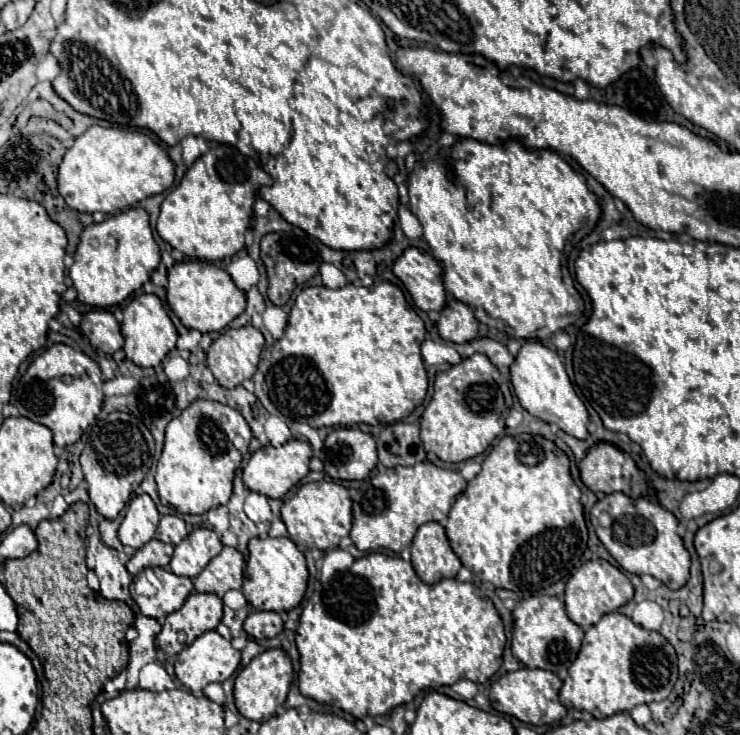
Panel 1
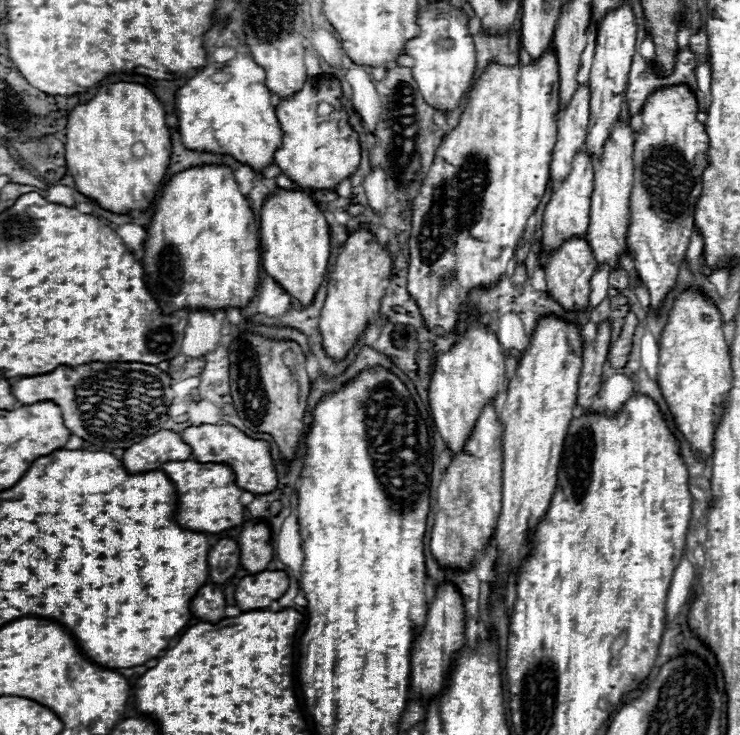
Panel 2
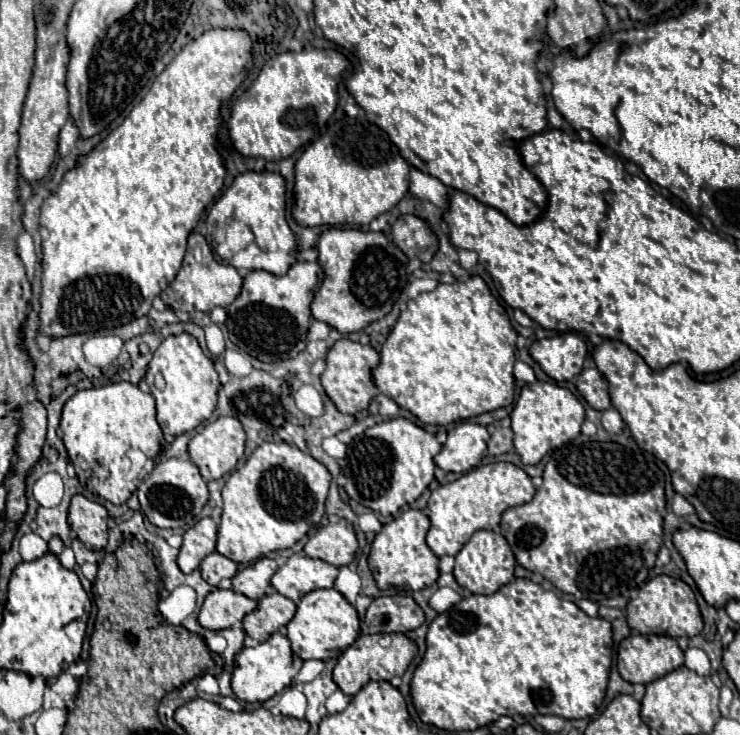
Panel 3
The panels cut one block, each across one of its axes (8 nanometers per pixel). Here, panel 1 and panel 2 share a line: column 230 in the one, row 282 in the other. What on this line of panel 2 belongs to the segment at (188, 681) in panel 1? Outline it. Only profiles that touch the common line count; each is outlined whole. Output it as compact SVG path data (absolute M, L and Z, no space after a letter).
M674 84L652 92L644 104L642 128L636 132L634 142L634 186L630 192L630 224L628 224L628 252L634 260L638 278L648 286L650 306L658 308L664 296L676 286L680 262L694 230L696 202L702 190L702 172L708 166L708 136L696 118L698 100L688 84Z

